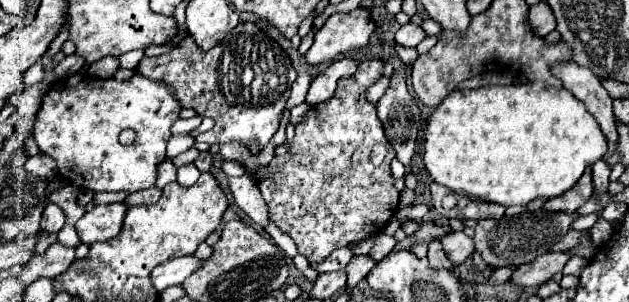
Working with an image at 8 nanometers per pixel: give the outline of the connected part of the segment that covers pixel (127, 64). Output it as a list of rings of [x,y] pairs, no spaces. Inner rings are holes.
[[[131,50],[119,56],[119,64],[121,68],[135,68],[141,58],[143,58],[143,50]]]

